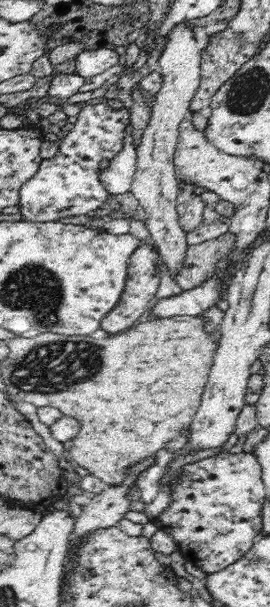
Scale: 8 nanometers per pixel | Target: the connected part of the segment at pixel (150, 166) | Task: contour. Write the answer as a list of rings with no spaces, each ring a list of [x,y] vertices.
[[[180,22],[167,35],[160,59],[161,88],[155,95],[150,119],[137,147],[136,169],[129,192],[144,208],[144,223],[150,232],[149,240],[157,246],[162,263],[176,277],[186,258],[187,233],[179,222],[177,197],[180,183],[175,176],[174,153],[179,139],[179,125],[191,115],[189,110],[196,90],[201,84],[201,50],[196,47],[196,39],[188,22]]]

